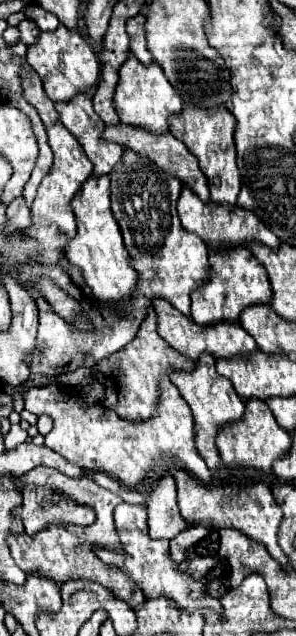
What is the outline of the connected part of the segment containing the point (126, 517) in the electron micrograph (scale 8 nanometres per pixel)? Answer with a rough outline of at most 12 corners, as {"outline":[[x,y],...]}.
{"outline":[[121,502],[115,528],[123,554],[95,554],[121,568],[145,598],[167,596],[181,610],[221,610],[201,582],[153,540],[147,508]]}

